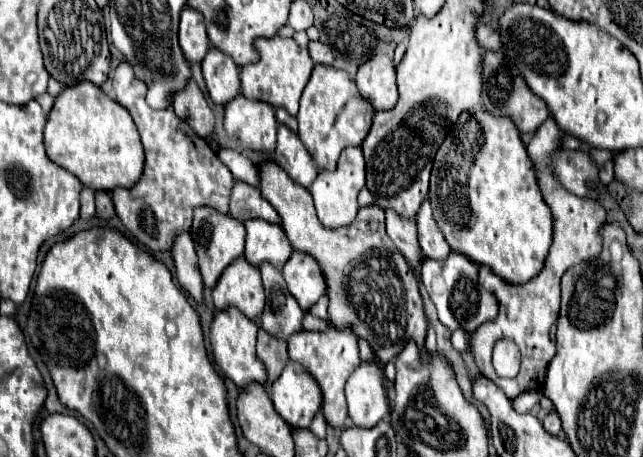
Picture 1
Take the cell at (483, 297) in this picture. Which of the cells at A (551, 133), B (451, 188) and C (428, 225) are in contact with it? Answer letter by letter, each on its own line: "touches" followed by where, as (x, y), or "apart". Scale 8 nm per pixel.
A: touches (489, 293)
B: touches (466, 256)
C: touches (438, 259)

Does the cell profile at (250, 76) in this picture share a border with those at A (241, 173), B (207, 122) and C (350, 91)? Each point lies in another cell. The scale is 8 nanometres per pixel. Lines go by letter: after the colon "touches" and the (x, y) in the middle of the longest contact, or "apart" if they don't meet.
A: apart
B: apart
C: touches (303, 90)

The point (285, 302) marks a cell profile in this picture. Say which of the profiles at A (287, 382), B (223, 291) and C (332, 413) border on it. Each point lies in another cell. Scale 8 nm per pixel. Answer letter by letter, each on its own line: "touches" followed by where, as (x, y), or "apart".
A: apart
B: touches (263, 291)
C: touches (295, 333)

